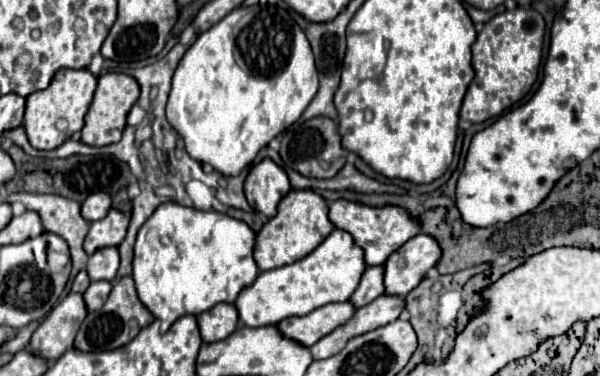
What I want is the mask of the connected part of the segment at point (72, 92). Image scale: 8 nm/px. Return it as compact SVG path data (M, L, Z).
M60 69L54 75L48 89L34 91L32 95L28 95L24 129L30 143L36 149L56 149L76 131L80 131L84 127L86 111L92 103L94 89L96 89L96 77L88 69Z

